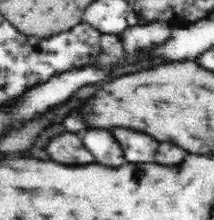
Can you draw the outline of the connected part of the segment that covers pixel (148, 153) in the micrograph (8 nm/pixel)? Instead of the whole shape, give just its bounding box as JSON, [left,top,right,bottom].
[112,131,158,163]

